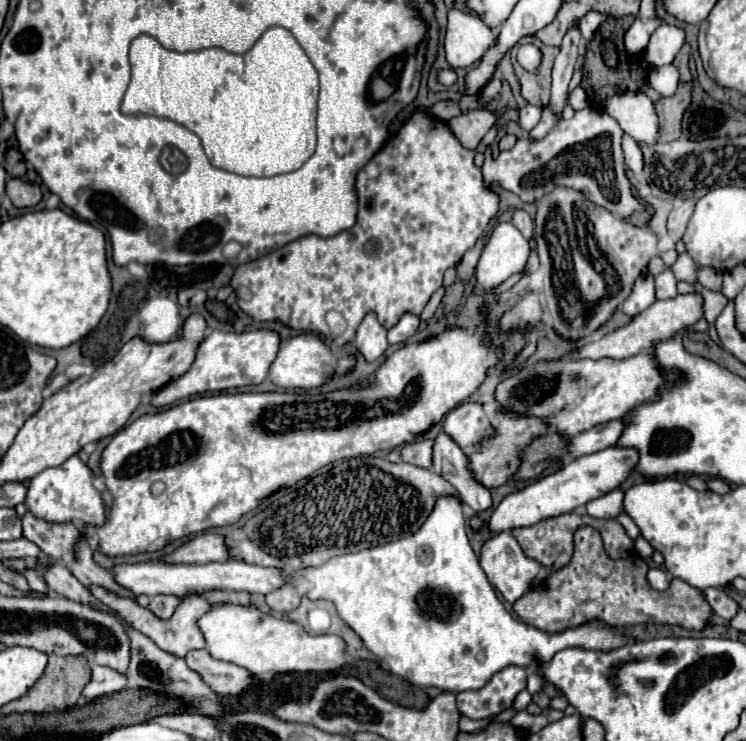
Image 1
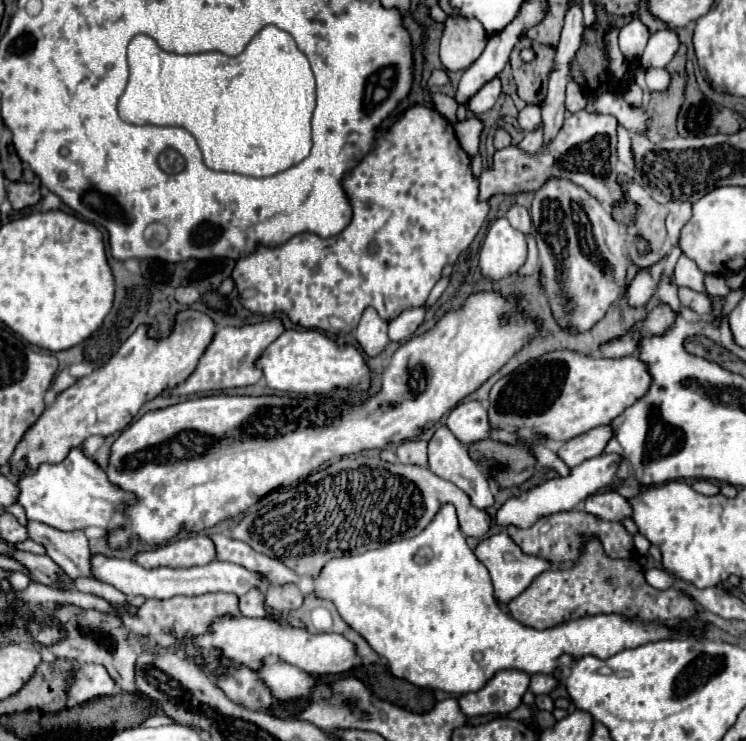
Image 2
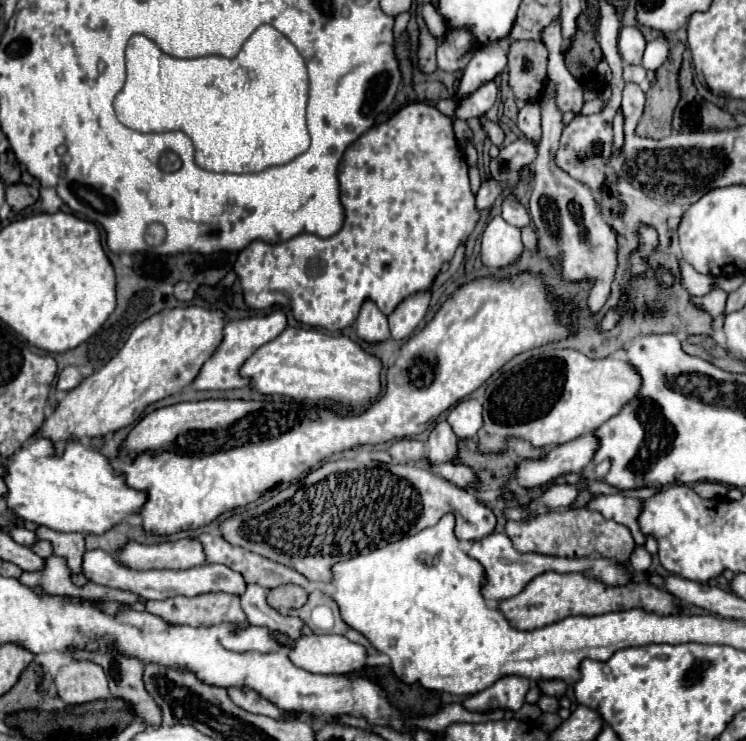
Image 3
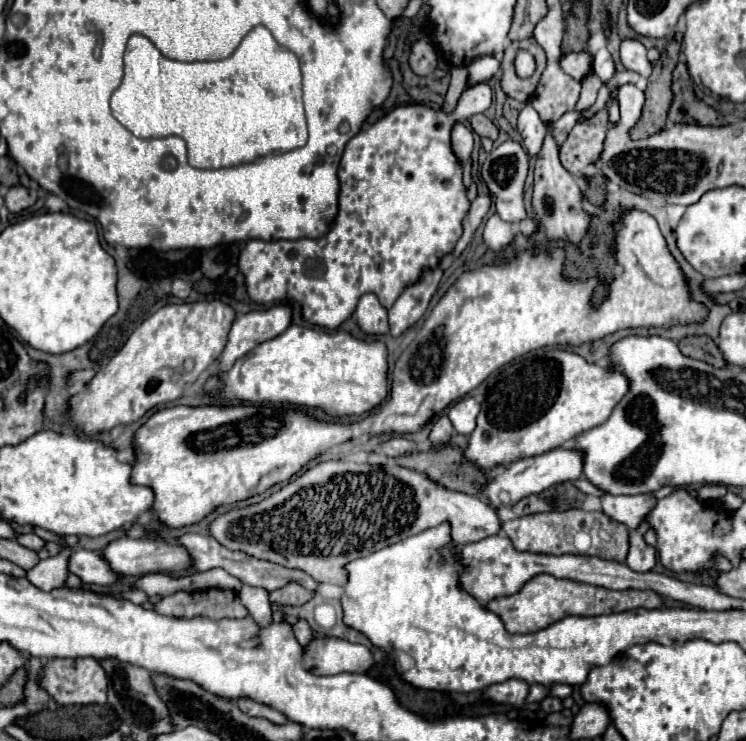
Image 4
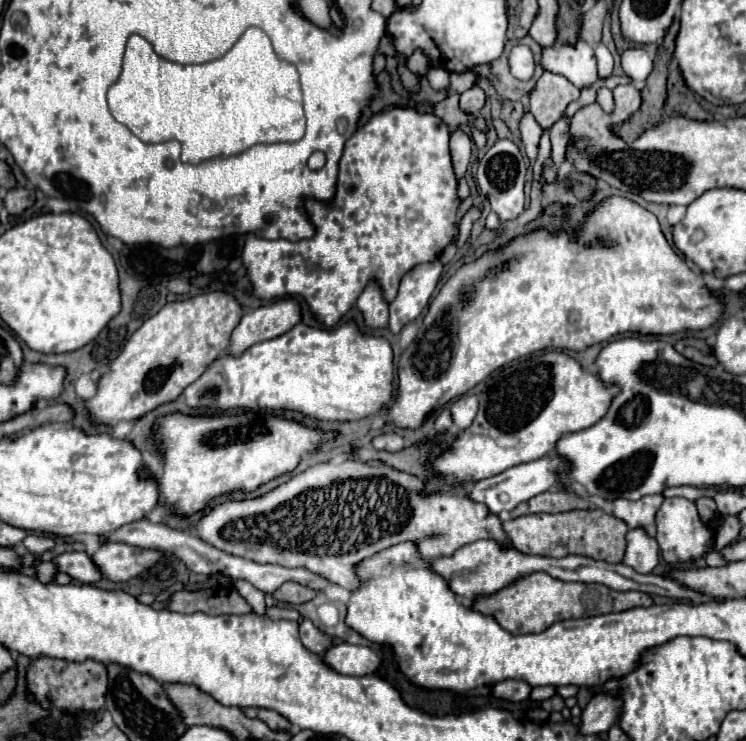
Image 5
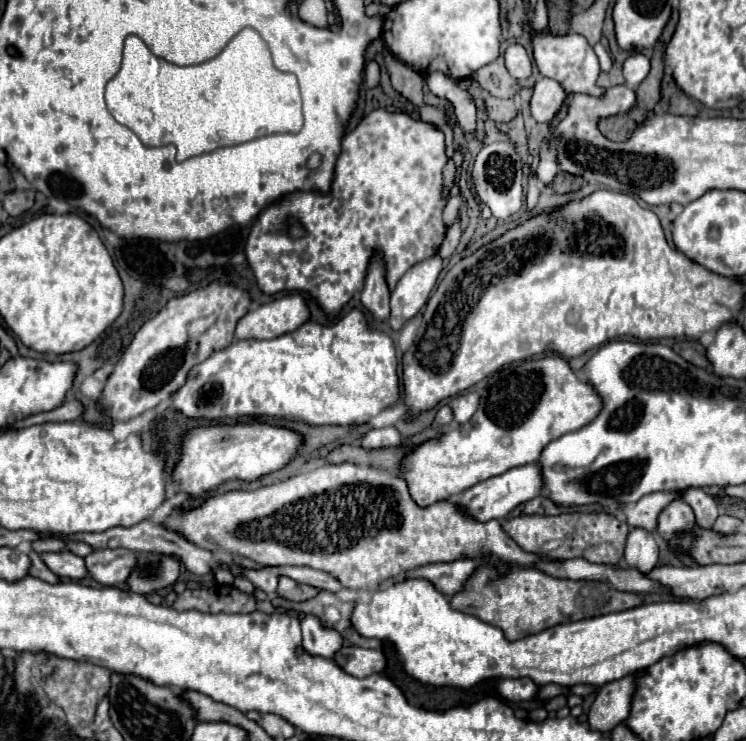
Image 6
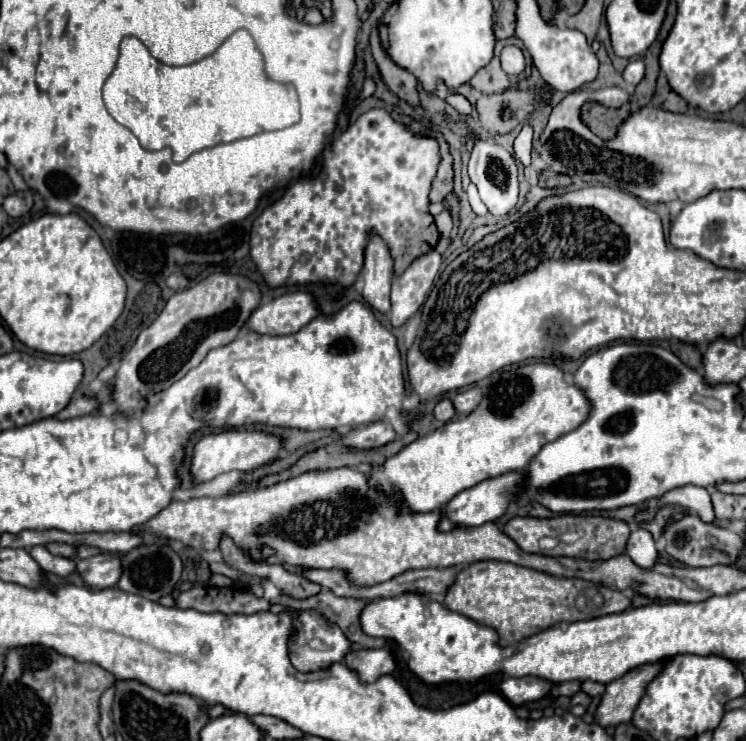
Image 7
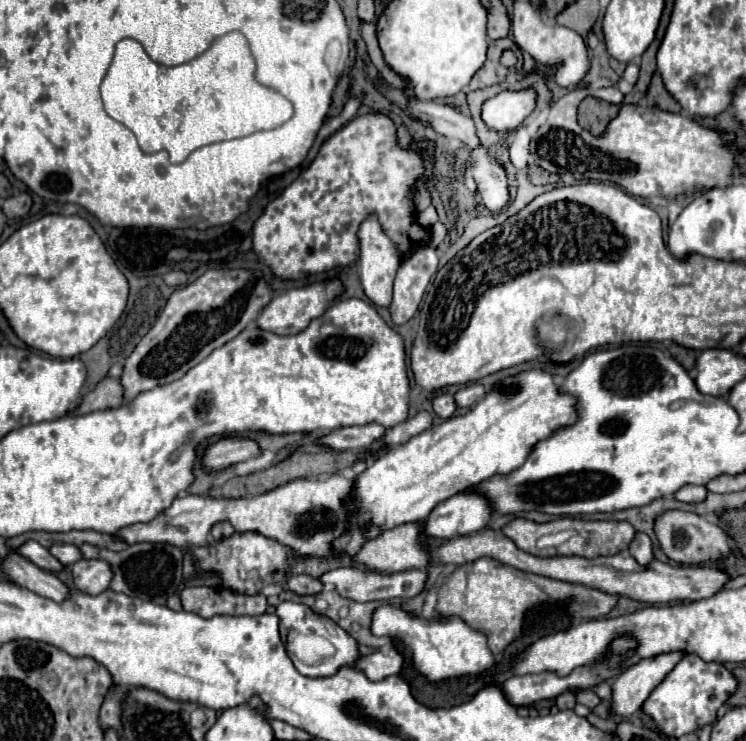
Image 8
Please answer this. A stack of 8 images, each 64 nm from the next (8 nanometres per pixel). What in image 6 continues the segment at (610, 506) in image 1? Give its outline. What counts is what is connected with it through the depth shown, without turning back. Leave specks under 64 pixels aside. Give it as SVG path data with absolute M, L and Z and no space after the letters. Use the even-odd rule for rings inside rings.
M656 492L640 498L634 504L620 504L620 512L626 516L626 522L634 528L644 528L648 532L656 530L656 518L662 512L662 508L678 498L676 492Z

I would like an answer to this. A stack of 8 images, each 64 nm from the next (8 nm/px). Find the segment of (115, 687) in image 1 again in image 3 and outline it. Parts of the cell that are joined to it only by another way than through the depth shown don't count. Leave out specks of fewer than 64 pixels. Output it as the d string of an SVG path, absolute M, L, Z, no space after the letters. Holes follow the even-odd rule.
M72 660L58 672L56 688L60 700L64 700L66 704L84 704L110 698L108 678L104 670L94 662Z

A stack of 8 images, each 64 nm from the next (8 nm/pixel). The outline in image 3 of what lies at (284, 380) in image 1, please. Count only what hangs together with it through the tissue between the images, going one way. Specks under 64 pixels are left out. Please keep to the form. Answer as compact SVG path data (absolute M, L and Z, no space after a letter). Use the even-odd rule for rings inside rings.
M286 328L278 338L260 346L244 362L240 374L252 378L252 386L266 396L282 394L297 402L330 398L342 406L364 406L380 392L380 370L380 360L346 336L328 336L316 328Z

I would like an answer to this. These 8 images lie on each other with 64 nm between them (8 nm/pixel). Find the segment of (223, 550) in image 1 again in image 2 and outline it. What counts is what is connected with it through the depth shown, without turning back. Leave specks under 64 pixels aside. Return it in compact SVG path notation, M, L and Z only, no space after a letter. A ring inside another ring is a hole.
M208 536L184 538L136 556L136 562L142 564L144 568L158 568L158 566L188 568L210 564L212 560L216 560L216 546Z

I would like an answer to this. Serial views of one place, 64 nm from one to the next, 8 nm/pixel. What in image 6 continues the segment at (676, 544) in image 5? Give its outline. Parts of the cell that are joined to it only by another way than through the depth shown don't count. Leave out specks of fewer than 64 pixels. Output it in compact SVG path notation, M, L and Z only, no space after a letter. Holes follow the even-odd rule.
M676 498L660 512L658 534L668 544L668 540L672 540L672 536L676 536L680 528L688 528L688 524L696 524L694 512L682 498Z

